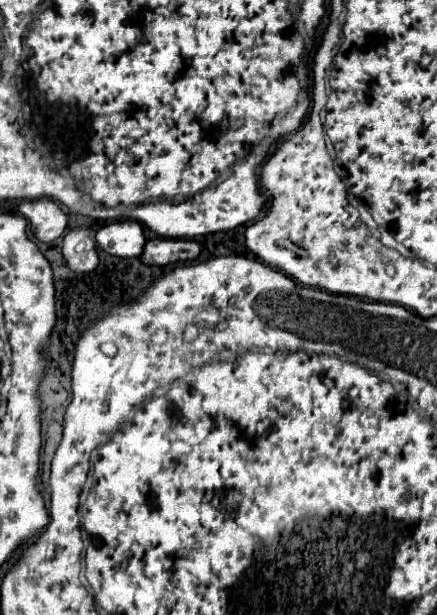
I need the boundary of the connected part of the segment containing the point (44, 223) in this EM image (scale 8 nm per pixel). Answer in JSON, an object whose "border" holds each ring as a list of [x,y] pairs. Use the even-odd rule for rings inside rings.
{"border":[[[50,198],[22,202],[18,206],[18,212],[28,220],[36,240],[40,242],[52,242],[58,236],[62,236],[68,222],[66,214]]]}

